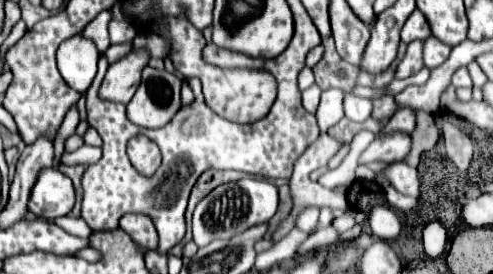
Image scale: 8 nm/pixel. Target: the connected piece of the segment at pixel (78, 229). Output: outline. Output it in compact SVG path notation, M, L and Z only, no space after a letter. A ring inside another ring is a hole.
M61 217L61 219L55 221L55 225L59 225L69 235L77 235L77 237L89 237L91 235L89 225L81 217L77 217L77 219L73 219L73 217Z

